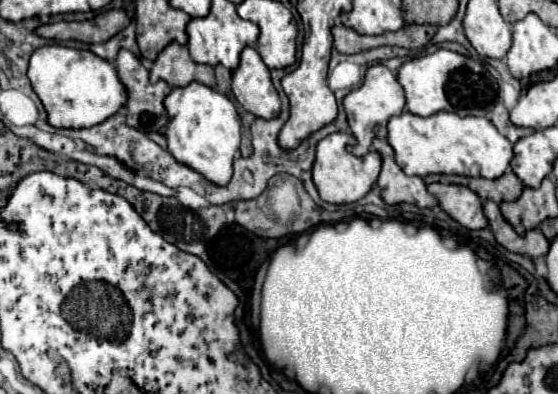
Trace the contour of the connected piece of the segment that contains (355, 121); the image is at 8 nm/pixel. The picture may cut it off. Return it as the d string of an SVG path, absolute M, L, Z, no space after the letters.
M374 64L366 70L366 78L364 78L364 84L356 90L352 90L346 98L344 98L344 110L346 110L346 116L348 116L348 124L350 124L350 130L356 138L356 146L354 146L354 156L364 156L370 146L372 146L372 140L376 136L384 136L386 132L386 124L392 116L400 116L402 110L404 110L404 104L406 104L406 98L404 98L404 90L402 86L398 84L396 76L382 64Z

